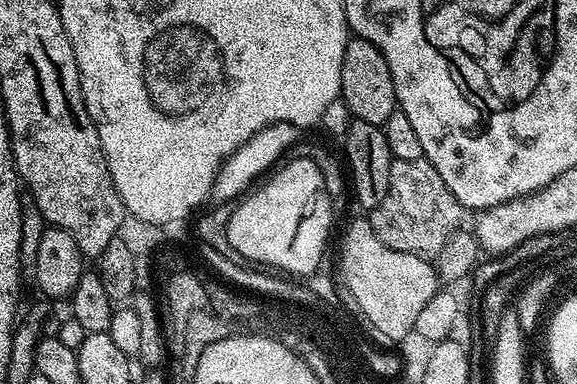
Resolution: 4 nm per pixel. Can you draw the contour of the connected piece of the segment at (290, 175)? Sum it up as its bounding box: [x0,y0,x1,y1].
[226,157,336,277]

